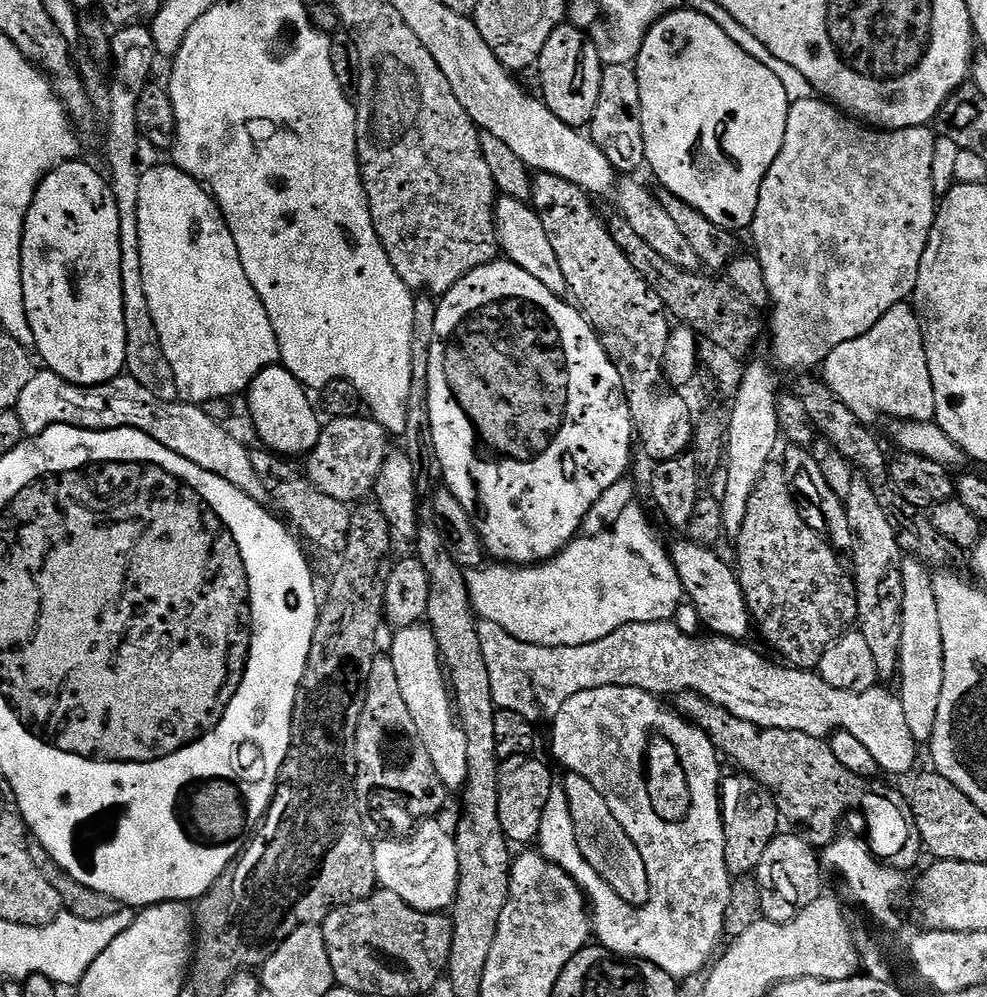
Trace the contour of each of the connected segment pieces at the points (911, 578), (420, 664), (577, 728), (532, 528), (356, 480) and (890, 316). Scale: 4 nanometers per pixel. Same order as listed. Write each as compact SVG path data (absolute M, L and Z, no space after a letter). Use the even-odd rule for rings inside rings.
M915 558L904 560L902 566L902 574L904 575L904 593L902 594L902 646L900 647L900 662L898 665L898 681L900 680L900 688L898 687L898 695L902 702L902 711L906 714L906 723L910 726L910 734L914 734L917 745L924 746L931 741L934 734L934 722L938 718L938 702L942 698L942 678L944 677L944 651L942 650L942 626L938 622L938 602L934 598L934 586L932 585L934 576L925 565L921 564Z
M423 623L401 628L395 635L390 655L394 662L398 687L402 689L402 699L410 709L410 718L414 718L414 726L418 726L418 734L430 754L430 762L434 762L434 770L438 778L442 778L445 788L463 789L464 783L468 781L466 734L456 714L438 642L432 629Z
M602 686L598 690L582 690L582 694L574 694L574 698L558 710L556 719L550 724L552 752L566 768L565 771L588 780L592 776L592 752L594 756L600 756L600 760L612 760L614 786L598 786L596 789L602 798L606 798L610 810L614 810L614 818L622 822L622 830L630 834L630 842L638 846L642 862L646 862L646 903L639 910L629 906L618 898L618 894L614 894L614 890L610 890L610 882L606 882L598 870L582 859L581 852L577 850L574 822L563 785L552 787L545 813L542 814L536 846L548 861L571 874L584 893L594 936L597 941L600 939L601 945L621 957L650 962L681 980L703 971L713 959L712 951L724 936L726 902L730 898L733 877L726 870L724 818L720 815L721 757L701 728L685 720L669 705L668 709L660 700L663 699L641 688ZM676 732L684 732L684 740Z
M497 258L492 263L466 274L466 278L462 278L462 282L458 282L449 292L445 292L442 299L437 303L436 317L434 318L434 342L430 346L430 362L428 363L428 405L430 406L430 430L434 434L434 450L438 450L443 487L450 489L454 494L454 498L458 498L458 502L462 502L466 514L470 514L470 518L482 538L487 555L493 561L513 566L531 566L551 560L567 544L577 539L578 533L583 529L586 514L590 514L590 506L594 506L594 502L598 502L598 498L602 498L602 494L606 494L606 490L610 490L610 486L614 486L614 482L625 479L629 475L628 467L632 464L634 425L630 414L630 406L628 405L628 396L622 390L622 378L618 378L618 370L614 370L614 362L610 362L602 342L596 336L596 331L588 325L588 320L583 312L576 307L575 303L569 302L563 296L554 295L550 290L546 290L546 286L542 286L542 282L538 282L538 278L534 278L534 274L526 274L526 270L522 270L507 258Z
M367 415L329 419L321 427L317 445L306 456L306 478L318 486L322 494L330 494L330 498L338 498L338 502L343 504L355 505L367 497L364 496L367 492L369 495L375 489L376 479L390 451L388 440L388 431Z
M905 302L886 310L884 317L874 322L874 326L870 326L866 334L850 338L850 342L842 342L838 350L834 350L824 359L822 379L830 386L830 390L834 390L836 397L846 402L846 406L854 410L856 417L865 422L872 422L875 416L880 416L883 412L888 416L896 416L892 418L900 422L926 422L936 419L934 382L930 382L930 362L926 358L924 330L911 303Z

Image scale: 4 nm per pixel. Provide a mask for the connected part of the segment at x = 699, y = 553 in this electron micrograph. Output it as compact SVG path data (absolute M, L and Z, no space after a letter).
M682 538L670 548L680 585L684 588L685 597L698 610L701 625L709 633L724 636L728 640L743 641L753 623L748 603L742 594L740 577L729 561L727 564L722 557L715 556L714 552L711 547L704 547L689 538Z

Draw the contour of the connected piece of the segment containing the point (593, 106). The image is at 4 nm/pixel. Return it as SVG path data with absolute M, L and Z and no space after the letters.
M571 22L559 24L550 34L546 46L542 46L538 73L545 106L566 124L577 130L591 125L594 110L598 110L598 94L602 86L604 65L594 42L580 28Z

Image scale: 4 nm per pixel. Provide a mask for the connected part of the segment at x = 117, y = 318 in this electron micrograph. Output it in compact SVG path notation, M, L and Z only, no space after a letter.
M77 158L77 159L74 159L74 160L67 160L67 162L66 162L66 163L64 163L64 164L60 164L60 165L58 165L58 166L57 166L57 168L53 168L53 169L52 169L52 171L51 171L51 172L48 172L48 173L47 173L47 174L45 174L45 176L44 176L44 181L43 181L43 182L42 182L42 183L40 183L40 185L39 185L39 186L38 186L38 190L37 190L37 191L36 191L36 193L35 193L35 194L34 194L34 202L33 202L33 203L32 203L32 205L31 205L31 206L30 206L30 210L29 210L29 211L28 211L28 213L27 213L27 214L26 214L26 222L25 222L25 223L24 223L24 233L23 233L23 234L22 234L22 242L21 242L21 243L20 243L20 265L21 265L21 266L22 266L22 298L23 298L23 299L24 299L24 313L25 313L25 314L26 314L26 318L27 318L27 319L28 319L28 321L29 321L29 322L30 322L30 330L31 330L31 331L32 331L32 338L33 338L33 341L34 341L34 348L35 348L35 351L36 351L36 352L37 352L37 353L38 353L38 356L39 356L39 352L38 352L38 351L40 351L40 356L41 356L41 358L42 358L42 359L44 359L44 360L45 360L45 362L46 362L46 363L48 363L48 364L45 364L45 365L46 365L46 368L47 368L47 371L50 371L50 372L56 372L56 373L58 373L58 374L59 374L59 376L60 376L60 377L61 377L61 378L62 378L62 379L63 379L63 380L68 380L68 381L70 381L70 383L71 383L71 384L82 384L82 385L85 385L85 386L91 386L91 385L93 385L93 384L104 384L104 383L105 383L105 382L106 382L106 381L108 381L108 380L112 380L112 379L113 379L113 378L114 378L114 377L116 377L116 376L118 376L118 375L121 375L121 373L123 373L123 372L124 372L124 371L125 371L125 364L126 364L126 362L127 362L127 332L126 332L126 320L125 320L125 319L124 319L124 317L123 317L123 284L122 284L122 247L120 247L120 245L119 245L119 212L118 212L118 202L116 202L116 201L115 201L115 194L114 194L114 193L112 193L112 186L111 186L111 183L109 183L109 181L108 181L108 180L107 180L107 179L105 179L105 177L104 177L104 180L103 180L103 178L102 178L102 177L100 177L100 176L99 176L99 174L98 174L98 173L96 173L96 172L95 172L95 170L94 170L94 169L92 169L92 168L91 168L91 166L90 166L90 165L88 165L88 164L83 164L83 162L82 162L82 161L83 161L83 159L80 159L80 158Z

